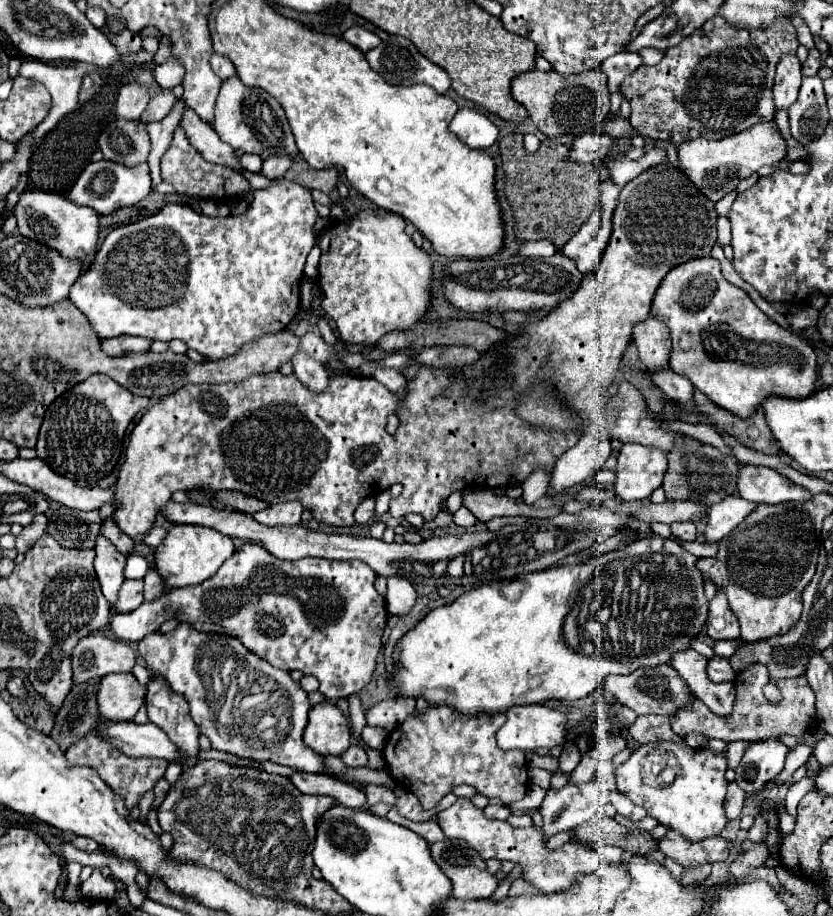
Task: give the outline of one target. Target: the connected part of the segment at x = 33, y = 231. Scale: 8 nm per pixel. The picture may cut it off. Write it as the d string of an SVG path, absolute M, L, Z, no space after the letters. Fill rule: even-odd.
M25 190L21 192L13 214L17 216L17 226L23 236L45 244L47 248L59 252L65 258L81 260L83 268L93 264L99 242L99 214L95 210L71 204L71 200L61 194Z

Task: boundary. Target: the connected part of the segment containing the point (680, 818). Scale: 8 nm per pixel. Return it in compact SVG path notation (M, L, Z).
M673 742L643 744L615 772L617 788L631 802L643 806L669 830L679 832L689 842L699 842L721 834L727 826L723 810L727 780L725 754L713 754L709 748L689 748Z

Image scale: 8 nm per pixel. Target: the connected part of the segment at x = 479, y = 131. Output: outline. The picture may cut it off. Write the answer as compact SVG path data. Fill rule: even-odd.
M463 108L453 116L449 124L449 132L453 132L463 144L475 150L489 148L499 134L497 126L485 114L469 108Z

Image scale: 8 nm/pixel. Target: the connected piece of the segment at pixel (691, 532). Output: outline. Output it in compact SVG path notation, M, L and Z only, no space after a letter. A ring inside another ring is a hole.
M673 522L671 532L673 532L673 536L677 536L681 540L695 540L697 538L697 528L693 522Z

